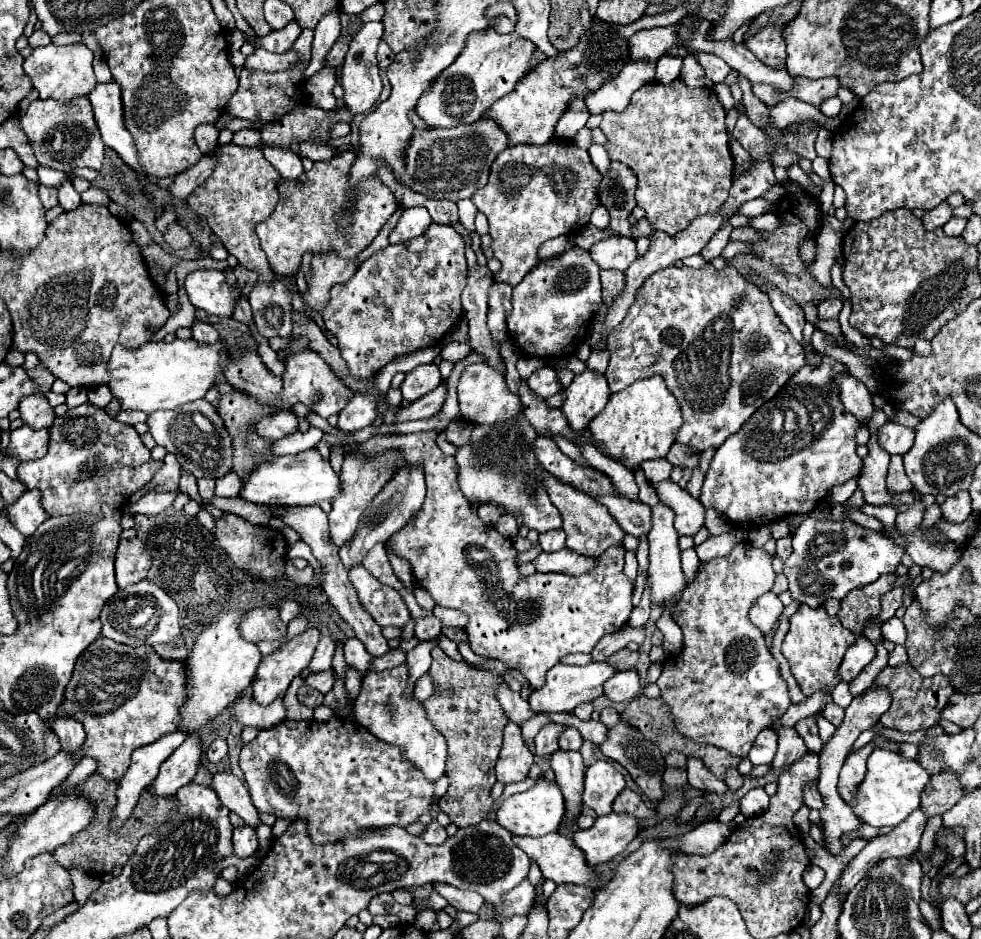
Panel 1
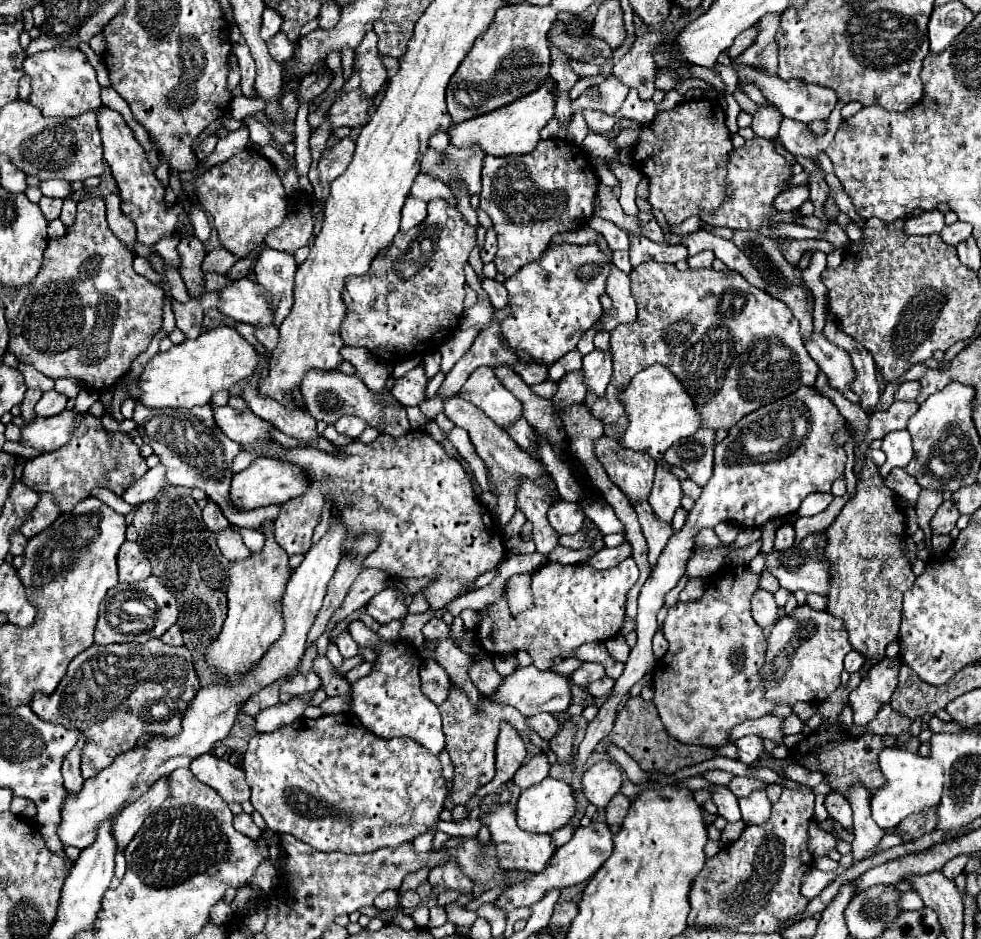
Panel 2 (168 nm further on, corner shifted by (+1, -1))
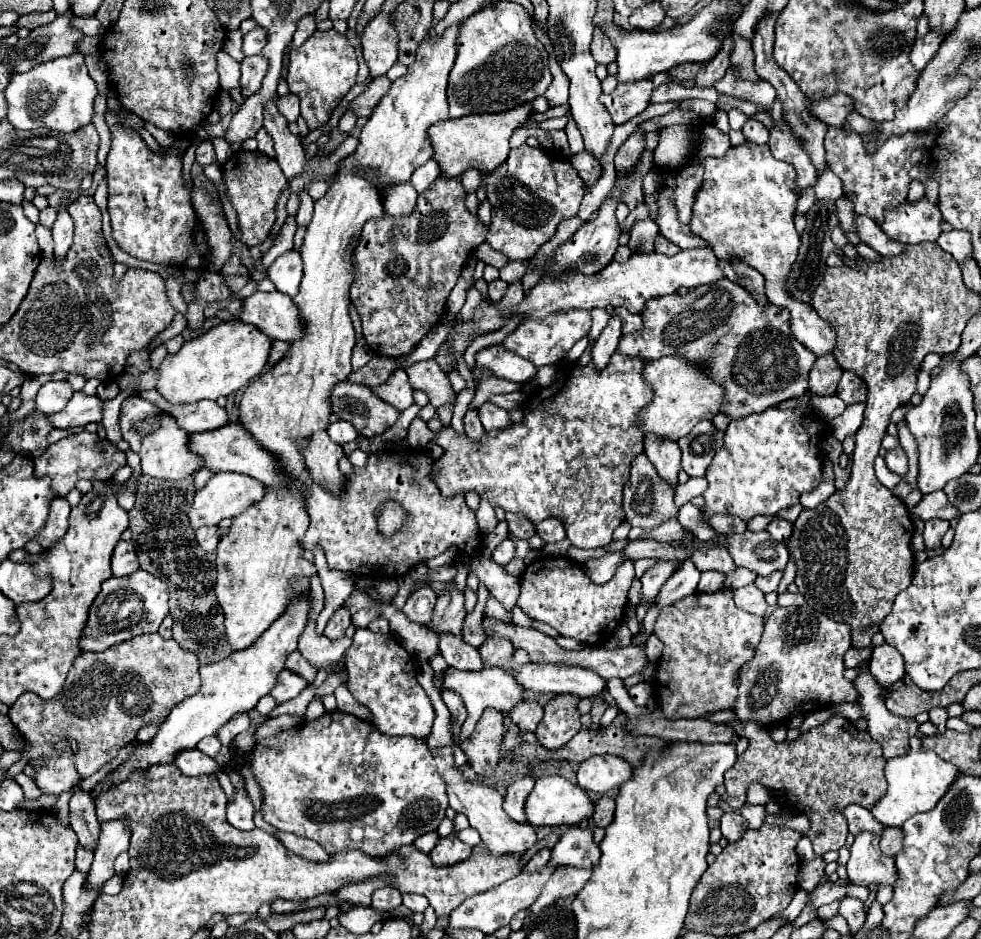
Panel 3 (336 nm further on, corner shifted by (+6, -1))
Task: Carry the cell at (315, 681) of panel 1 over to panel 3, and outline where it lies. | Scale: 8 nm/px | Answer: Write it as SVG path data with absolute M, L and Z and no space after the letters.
M284 669L280 675L278 675L278 681L274 685L274 689L270 691L270 695L278 701L278 703L286 703L290 699L294 699L296 695L300 695L300 691L308 687L306 679L304 677L298 677L296 673L290 673L288 669Z

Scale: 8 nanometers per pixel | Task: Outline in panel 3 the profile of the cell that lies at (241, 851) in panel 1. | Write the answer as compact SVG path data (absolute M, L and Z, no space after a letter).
M236 791L234 799L228 803L228 823L236 829L250 831L254 829L254 807L246 795L246 791Z

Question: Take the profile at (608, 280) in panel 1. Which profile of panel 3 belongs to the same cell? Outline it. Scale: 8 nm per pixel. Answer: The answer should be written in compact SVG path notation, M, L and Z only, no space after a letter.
M614 309L614 313L618 313L618 317L622 319L622 333L632 333L642 329L640 315L632 315L628 309Z

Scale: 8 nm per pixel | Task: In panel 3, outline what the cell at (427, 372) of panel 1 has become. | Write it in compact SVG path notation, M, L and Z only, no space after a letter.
M396 369L396 371L388 377L386 383L382 383L380 387L374 389L374 393L376 393L382 401L386 401L386 403L390 403L392 407L396 407L398 411L404 411L406 407L410 407L410 405L414 403L414 399L412 399L414 389L410 387L404 369Z

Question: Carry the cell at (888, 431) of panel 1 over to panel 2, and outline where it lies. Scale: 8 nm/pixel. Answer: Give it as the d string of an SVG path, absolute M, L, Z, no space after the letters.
M891 431L883 437L883 447L887 455L887 461L879 467L882 477L888 475L893 467L907 467L907 463L913 459L913 447L911 447L911 435L903 431Z

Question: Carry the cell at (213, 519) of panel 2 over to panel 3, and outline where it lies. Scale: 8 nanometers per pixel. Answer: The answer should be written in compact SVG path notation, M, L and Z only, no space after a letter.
M210 525L210 527L198 529L198 531L196 531L196 541L198 541L198 545L200 545L204 551L208 551L208 553L216 551L216 545L218 545L218 541L220 541L218 527L216 527L216 525Z

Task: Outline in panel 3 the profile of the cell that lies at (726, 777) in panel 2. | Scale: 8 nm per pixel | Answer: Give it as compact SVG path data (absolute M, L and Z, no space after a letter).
M834 715L826 723L802 733L796 741L784 743L776 743L770 733L754 721L732 721L732 725L736 735L748 737L750 745L740 755L740 761L736 761L724 775L728 805L732 809L744 805L746 785L750 781L766 785L784 805L796 807L808 815L808 839L812 841L816 855L840 849L846 843L846 819L842 813L832 813L832 803L838 805L838 811L850 803L872 809L872 805L886 793L886 759L882 747L868 733L858 733L852 723L840 715Z

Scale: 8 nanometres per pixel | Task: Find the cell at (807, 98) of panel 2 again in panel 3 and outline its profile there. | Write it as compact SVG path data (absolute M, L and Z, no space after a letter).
M834 93L822 99L810 99L810 109L814 109L814 117L822 119L826 125L842 125L846 115L854 109L854 101L848 95Z

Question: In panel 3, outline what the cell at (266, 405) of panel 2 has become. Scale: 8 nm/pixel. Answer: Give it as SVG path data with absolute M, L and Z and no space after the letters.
M314 433L306 445L302 445L302 457L306 459L306 465L314 477L314 481L322 483L332 493L342 493L342 481L344 475L338 469L338 459L344 457L344 451L340 445L330 441L328 433Z

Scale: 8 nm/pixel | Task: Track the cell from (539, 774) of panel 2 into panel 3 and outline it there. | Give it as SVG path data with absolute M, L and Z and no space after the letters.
M526 775L526 777L520 777L516 779L510 787L508 787L508 793L504 797L504 809L506 813L518 821L518 823L526 823L526 817L524 817L524 801L528 797L528 793L532 791L534 787L534 777Z

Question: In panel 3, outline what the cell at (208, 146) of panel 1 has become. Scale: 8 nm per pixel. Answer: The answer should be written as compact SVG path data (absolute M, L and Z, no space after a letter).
M202 141L198 147L196 147L196 161L200 165L210 165L216 161L216 155L214 155L214 147L210 141Z

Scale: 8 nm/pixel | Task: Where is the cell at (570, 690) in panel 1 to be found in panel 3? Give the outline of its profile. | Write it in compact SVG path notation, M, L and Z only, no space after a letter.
M448 669L444 675L444 689L456 691L468 709L468 719L462 725L460 737L468 737L470 731L474 731L474 723L478 721L478 717L482 715L482 711L486 707L494 707L498 711L510 713L514 709L514 705L524 701L524 689L518 685L518 679L514 677L514 673L506 673L506 669L482 669L482 671Z

